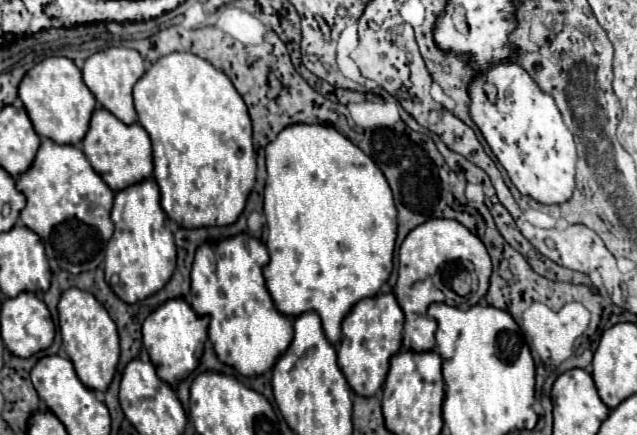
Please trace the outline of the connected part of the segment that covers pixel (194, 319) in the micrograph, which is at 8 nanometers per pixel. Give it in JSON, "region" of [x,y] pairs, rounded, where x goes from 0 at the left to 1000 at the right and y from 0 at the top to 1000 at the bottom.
{"region":[[[267,687],[229,729],[223,743],[223,775],[248,862],[261,880],[276,880],[308,848],[320,807],[320,784],[327,779],[327,733],[311,724],[289,687]]]}

